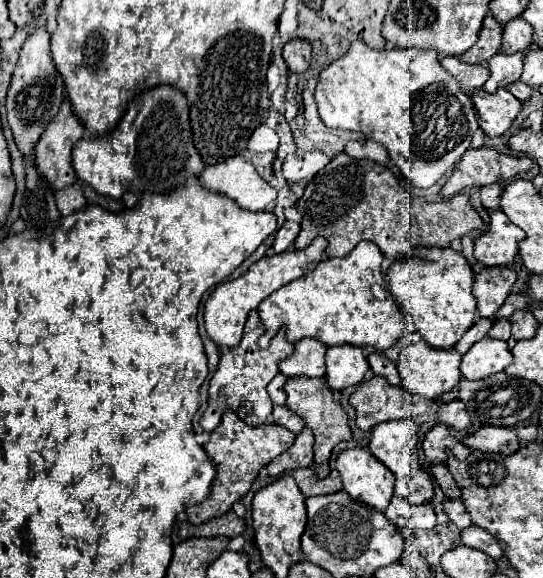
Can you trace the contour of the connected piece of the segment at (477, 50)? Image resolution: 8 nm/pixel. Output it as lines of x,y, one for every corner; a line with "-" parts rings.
487,16
483,20
479,40
465,54
461,54
459,60
467,64
485,64
491,56
495,56
495,52
501,46
501,32
503,26
497,20
493,20
493,16

